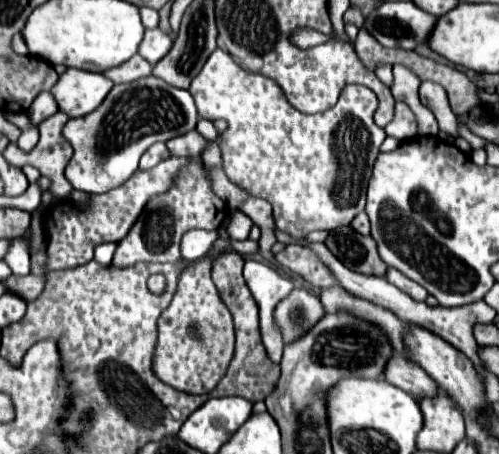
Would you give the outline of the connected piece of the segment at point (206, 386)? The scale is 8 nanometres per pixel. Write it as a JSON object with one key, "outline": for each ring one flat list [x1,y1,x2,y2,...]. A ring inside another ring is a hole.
{"outline":[[216,241,204,257,192,261,192,265,182,271,178,291,158,321,154,371,164,383,190,393,212,391,224,377,234,355,232,315,210,279,210,257,220,251,230,251,226,241]]}

